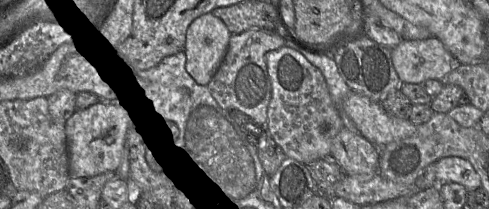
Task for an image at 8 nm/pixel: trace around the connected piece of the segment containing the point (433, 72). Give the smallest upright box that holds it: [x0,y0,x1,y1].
[391,37,458,84]

